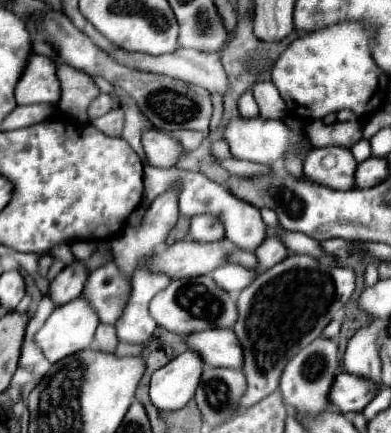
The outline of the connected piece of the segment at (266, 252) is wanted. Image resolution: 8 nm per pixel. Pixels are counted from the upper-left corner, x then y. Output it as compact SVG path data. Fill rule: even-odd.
M268 237L258 249L256 249L256 259L258 259L258 267L254 269L256 275L260 271L266 271L270 267L274 267L276 263L280 263L284 257L288 257L288 249L282 245L282 241L278 237Z

